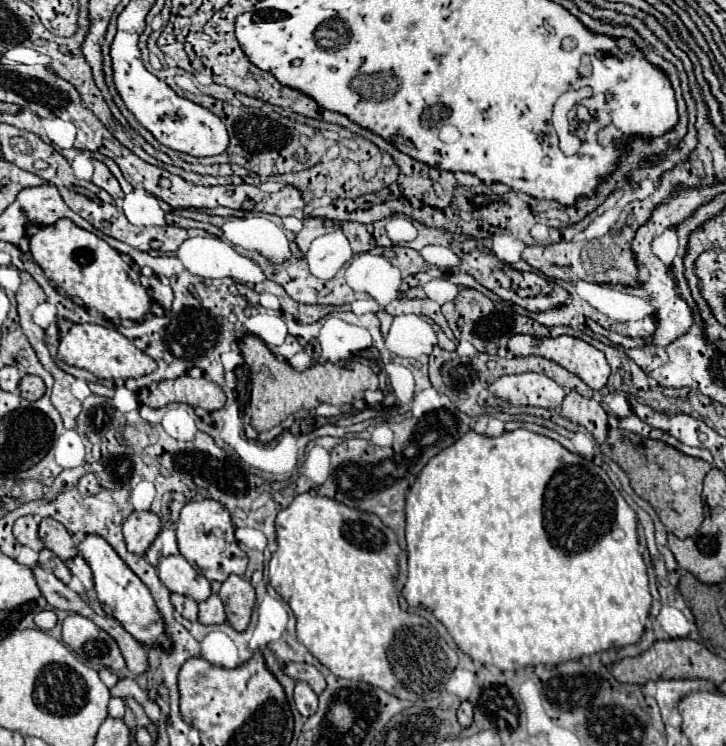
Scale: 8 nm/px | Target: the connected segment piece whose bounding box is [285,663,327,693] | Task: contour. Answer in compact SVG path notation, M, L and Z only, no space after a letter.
M289 663L289 665L285 665L285 673L289 673L289 677L293 677L297 681L309 683L315 693L323 693L327 687L323 675L309 663Z

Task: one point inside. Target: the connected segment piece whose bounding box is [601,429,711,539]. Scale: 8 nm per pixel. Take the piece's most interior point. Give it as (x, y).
(649, 463)

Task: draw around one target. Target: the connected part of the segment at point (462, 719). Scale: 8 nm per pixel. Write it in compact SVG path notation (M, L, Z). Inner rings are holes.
M463 701L459 711L457 711L457 717L459 717L459 723L463 727L469 727L473 723L473 705L469 701Z

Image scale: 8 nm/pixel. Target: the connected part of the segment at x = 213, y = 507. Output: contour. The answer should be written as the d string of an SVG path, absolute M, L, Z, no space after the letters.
M203 499L203 501L189 501L183 509L181 509L181 517L175 525L175 533L177 533L177 543L179 543L179 551L181 555L197 569L201 569L201 573L209 579L209 581L225 581L231 573L235 575L243 575L247 569L247 553L239 547L235 535L233 535L235 527L231 523L231 515L227 511L225 505L221 505L219 501L213 499Z

